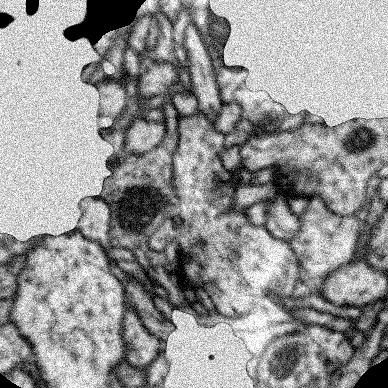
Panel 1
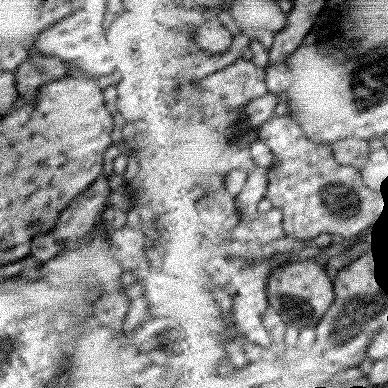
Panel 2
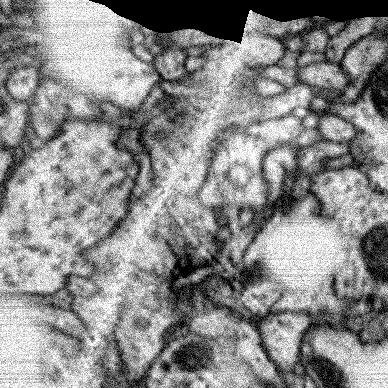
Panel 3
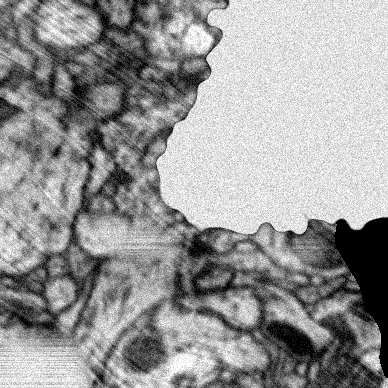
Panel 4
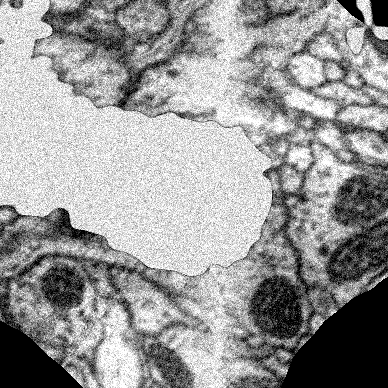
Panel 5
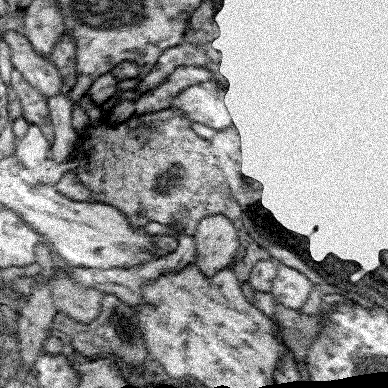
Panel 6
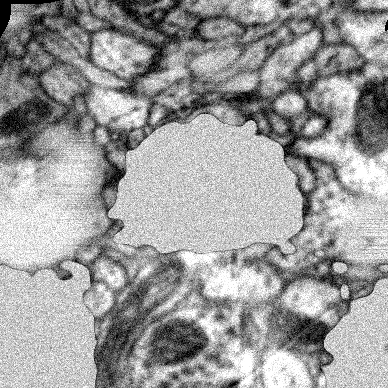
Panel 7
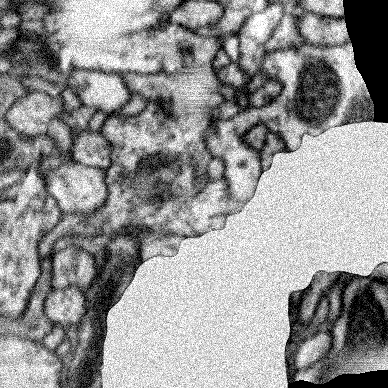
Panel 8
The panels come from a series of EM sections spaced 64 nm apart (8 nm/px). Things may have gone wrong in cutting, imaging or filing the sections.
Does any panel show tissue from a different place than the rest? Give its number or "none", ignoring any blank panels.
none

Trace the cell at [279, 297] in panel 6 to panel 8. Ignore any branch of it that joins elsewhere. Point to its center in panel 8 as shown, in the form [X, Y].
[67, 306]

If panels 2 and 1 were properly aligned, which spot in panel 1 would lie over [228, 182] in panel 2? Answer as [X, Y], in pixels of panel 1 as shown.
[246, 222]

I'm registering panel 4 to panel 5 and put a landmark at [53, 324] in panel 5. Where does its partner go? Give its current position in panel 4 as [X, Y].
[155, 387]

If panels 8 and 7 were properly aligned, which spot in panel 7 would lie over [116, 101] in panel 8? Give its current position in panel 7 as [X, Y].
[135, 120]

